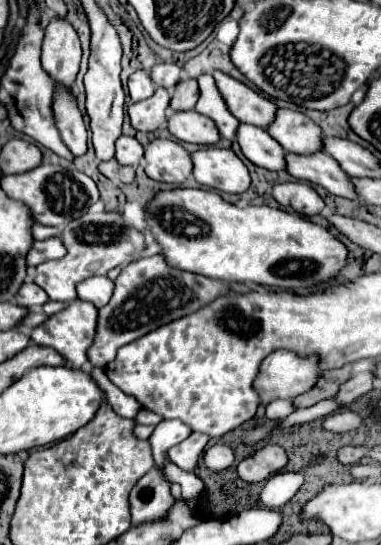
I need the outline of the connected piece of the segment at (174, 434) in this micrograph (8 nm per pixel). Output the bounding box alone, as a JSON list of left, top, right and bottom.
[149,420,193,467]

